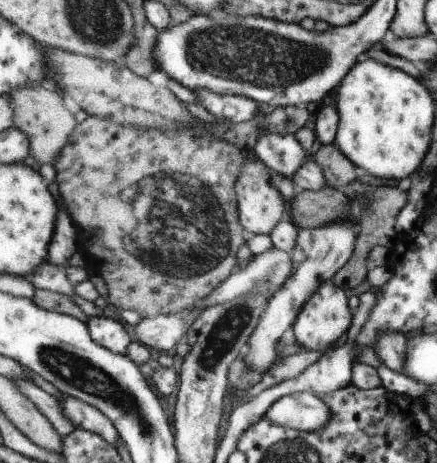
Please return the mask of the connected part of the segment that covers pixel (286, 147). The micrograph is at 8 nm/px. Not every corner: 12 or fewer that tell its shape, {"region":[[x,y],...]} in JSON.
{"region":[[263,134],[253,152],[272,171],[294,177],[310,154],[299,138]]}

